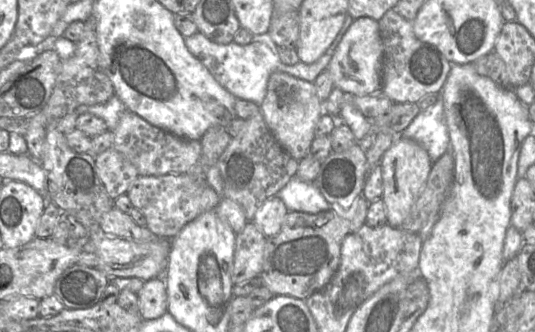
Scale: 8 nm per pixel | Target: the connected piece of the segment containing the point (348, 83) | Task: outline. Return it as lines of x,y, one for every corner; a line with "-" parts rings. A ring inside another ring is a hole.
370,17
355,19
336,47
326,69
338,87
346,94
369,95
380,92
382,84
383,46
378,21

